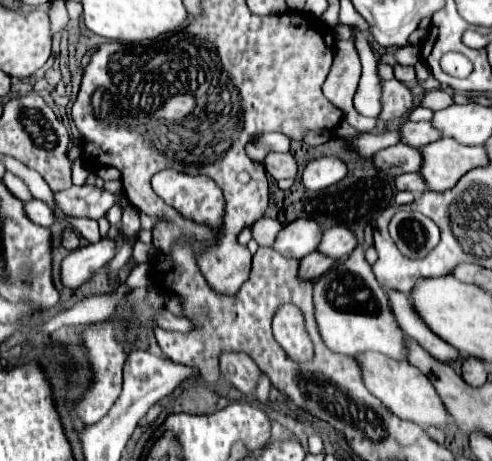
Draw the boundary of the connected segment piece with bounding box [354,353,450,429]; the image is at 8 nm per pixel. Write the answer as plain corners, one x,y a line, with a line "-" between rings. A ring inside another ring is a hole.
364,353
364,355
356,355
354,359
362,365
362,377
364,377
368,391
372,395
376,395
394,415
398,415
400,419
412,421
420,427
438,427
438,429
448,427
450,413
446,411
434,385
430,383
430,379
424,373
420,373
406,359
394,361
384,355
378,355
378,353
-
386,365
390,365
390,367
386,369

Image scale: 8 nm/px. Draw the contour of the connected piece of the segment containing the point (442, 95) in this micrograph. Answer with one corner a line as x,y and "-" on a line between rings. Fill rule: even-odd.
438,89
438,91
430,91
428,95
424,95
424,99
420,101
420,105
422,107
430,107
430,109
446,109
446,107
450,107
454,103
454,99
452,99
452,95
448,93
448,91
442,91
442,89

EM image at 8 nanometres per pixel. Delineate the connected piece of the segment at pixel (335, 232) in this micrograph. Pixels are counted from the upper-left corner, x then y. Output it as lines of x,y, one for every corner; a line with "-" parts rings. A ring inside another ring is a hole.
334,225
324,231
318,251
326,253
334,259
344,259
354,251
356,245
358,245
358,241
356,241
356,235
352,229
342,227
342,225

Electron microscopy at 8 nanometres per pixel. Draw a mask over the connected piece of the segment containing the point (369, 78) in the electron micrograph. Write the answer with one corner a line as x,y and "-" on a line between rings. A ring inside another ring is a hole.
362,33
356,35
354,43
362,61
362,81
354,101
359,106
360,115
378,117
382,111
382,79
378,75
378,59

